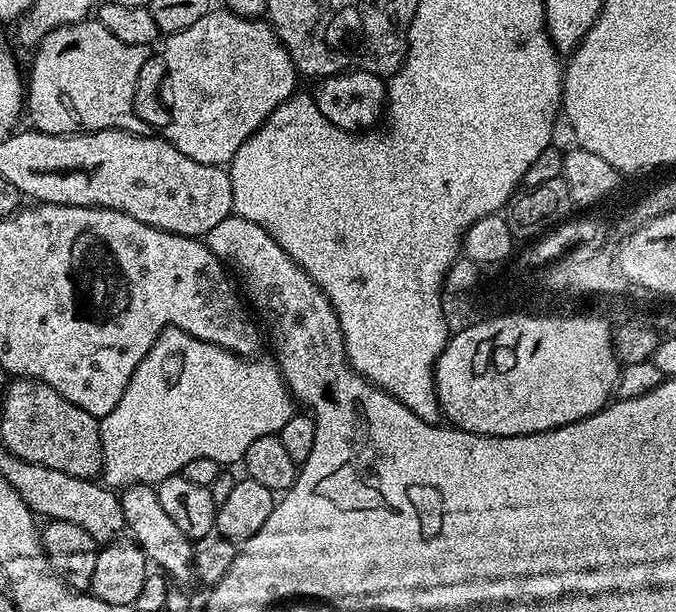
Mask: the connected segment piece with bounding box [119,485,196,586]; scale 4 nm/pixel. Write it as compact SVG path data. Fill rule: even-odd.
M128 485L121 491L120 505L122 506L124 524L133 540L143 550L149 561L168 575L177 585L186 586L195 579L195 549L193 541L184 535L178 526L166 515L158 500L153 485Z

